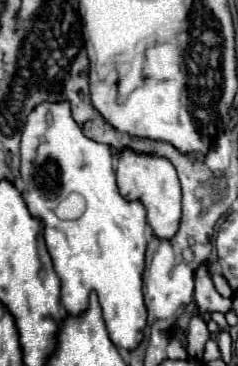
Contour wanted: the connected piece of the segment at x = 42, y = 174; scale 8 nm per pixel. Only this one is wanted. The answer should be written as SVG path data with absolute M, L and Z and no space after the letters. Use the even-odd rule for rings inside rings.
M43 102L31 112L21 136L21 180L23 200L31 216L43 222L43 238L53 268L61 278L61 304L67 314L83 314L89 306L89 292L95 290L111 342L135 350L147 324L143 270L148 223L143 204L127 202L117 190L111 148L83 136L81 128L71 120L67 102ZM71 192L85 198L87 210L79 220L59 220L53 208Z

